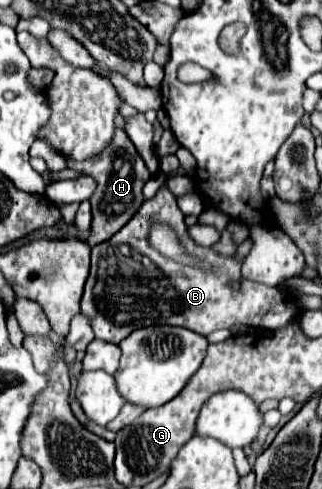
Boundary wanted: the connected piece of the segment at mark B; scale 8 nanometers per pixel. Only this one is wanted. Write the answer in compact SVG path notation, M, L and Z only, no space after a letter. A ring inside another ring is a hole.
M162 185L118 233L92 247L92 265L82 295L82 313L90 319L96 339L118 343L134 329L158 323L186 327L200 335L208 335L216 329L228 329L234 323L272 331L298 317L300 311L286 291L242 279L242 261L236 261L234 257L220 257L218 269L214 271L200 271L166 259L148 243L148 231L156 223L170 225L180 235L184 249L208 249L198 247L188 237L184 213L178 209L176 197L166 185ZM232 279L242 283L240 291L228 287L228 281Z

